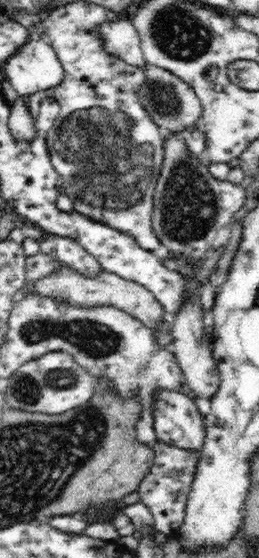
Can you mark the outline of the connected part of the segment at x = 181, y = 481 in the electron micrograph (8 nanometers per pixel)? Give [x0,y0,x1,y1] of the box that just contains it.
[138,443,201,535]

